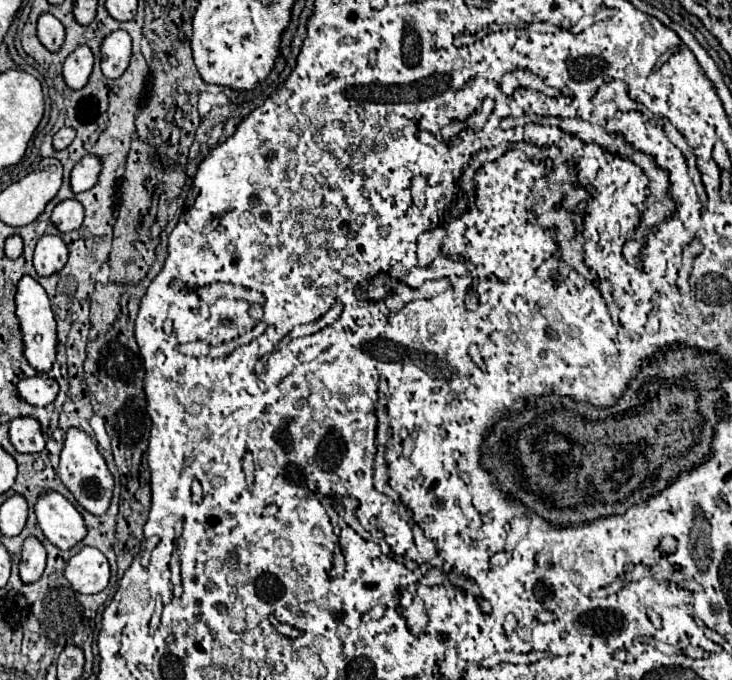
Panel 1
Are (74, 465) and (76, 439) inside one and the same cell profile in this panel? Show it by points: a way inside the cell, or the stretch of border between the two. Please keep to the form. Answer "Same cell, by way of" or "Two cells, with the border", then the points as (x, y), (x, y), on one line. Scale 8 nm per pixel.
Same cell, by way of (66, 457)

